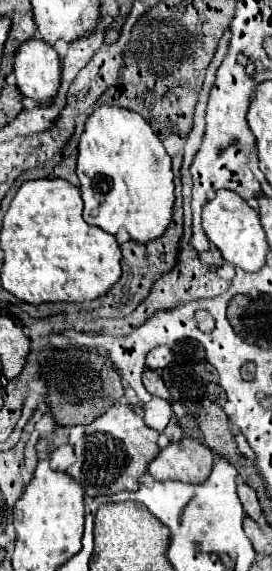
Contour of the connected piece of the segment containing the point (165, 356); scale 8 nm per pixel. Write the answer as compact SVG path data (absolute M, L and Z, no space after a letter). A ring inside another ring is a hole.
M157 346L147 354L147 368L159 370L171 362L171 350L167 346Z

